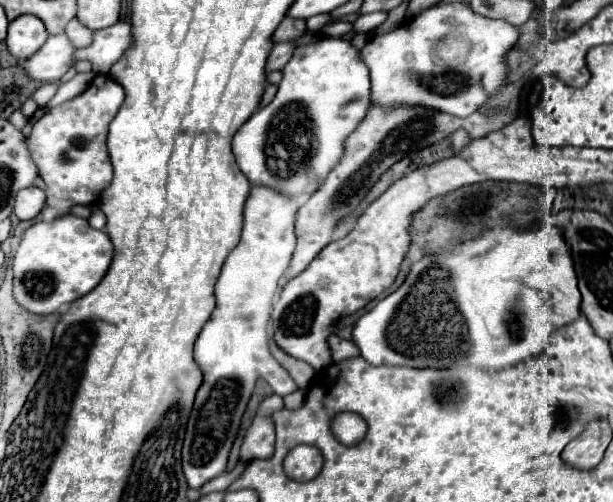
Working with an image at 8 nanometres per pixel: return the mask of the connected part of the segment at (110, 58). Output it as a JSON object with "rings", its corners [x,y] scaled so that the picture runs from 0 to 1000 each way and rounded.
{"rings":[[[194,40],[191,48],[158,60],[152,88],[122,104],[122,120],[145,120],[158,147],[178,147],[178,135],[204,108],[214,88],[214,48]]]}

